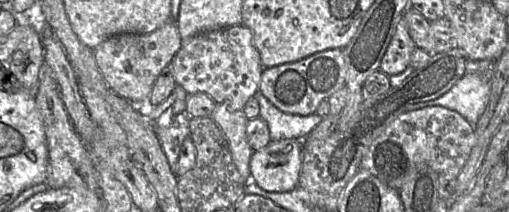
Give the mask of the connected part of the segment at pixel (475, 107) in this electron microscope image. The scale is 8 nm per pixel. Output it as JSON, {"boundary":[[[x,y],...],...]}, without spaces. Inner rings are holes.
{"boundary":[[[465,74],[439,98],[409,105],[407,109],[414,111],[442,106],[459,113],[470,125],[475,126],[488,103],[490,84],[491,78],[488,74]]]}

